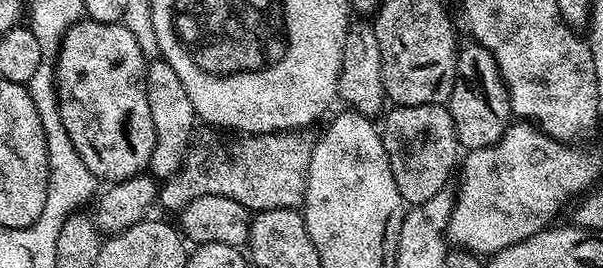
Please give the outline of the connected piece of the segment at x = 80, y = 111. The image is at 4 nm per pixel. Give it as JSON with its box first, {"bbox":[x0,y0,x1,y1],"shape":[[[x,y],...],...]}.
{"bbox":[56,18,154,184],"shape":[[[83,18],[75,23],[68,32],[64,34],[64,40],[60,45],[60,52],[56,55],[56,96],[58,97],[58,109],[62,117],[62,125],[66,125],[66,133],[70,133],[70,141],[74,141],[74,149],[86,161],[86,169],[94,173],[97,180],[106,180],[109,184],[120,183],[124,179],[134,178],[135,175],[148,171],[150,153],[154,153],[154,117],[150,117],[150,101],[146,101],[146,85],[144,84],[144,73],[146,70],[146,56],[142,49],[138,49],[138,41],[134,41],[134,33],[126,29],[123,22],[103,23],[90,18]]]}

